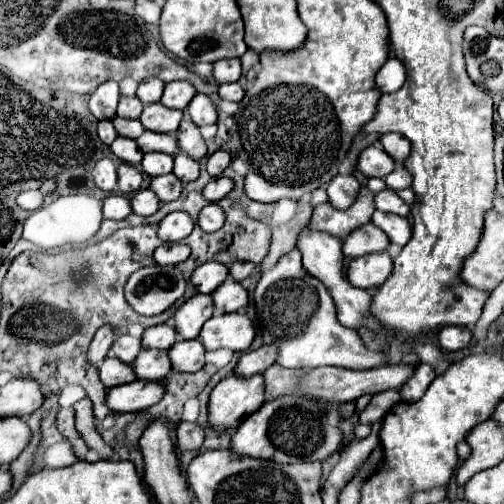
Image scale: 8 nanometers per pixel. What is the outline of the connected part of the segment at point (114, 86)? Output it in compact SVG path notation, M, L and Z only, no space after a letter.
M107 80L91 94L89 110L97 120L105 120L105 118L113 120L117 102L119 102L119 84L115 80Z

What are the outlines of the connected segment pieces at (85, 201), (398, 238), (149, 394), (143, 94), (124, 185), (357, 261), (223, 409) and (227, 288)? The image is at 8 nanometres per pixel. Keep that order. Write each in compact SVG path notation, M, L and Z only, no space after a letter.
M73 194L73 196L61 196L53 200L49 206L43 206L35 210L27 220L25 220L25 230L23 238L31 240L43 250L49 248L61 248L67 244L85 244L97 234L103 222L103 212L101 212L103 200L87 196L87 194Z
M375 210L371 222L375 226L379 226L389 236L389 242L393 242L397 246L405 246L409 242L409 238L411 238L411 226L409 226L407 218Z
M135 380L131 384L109 388L107 406L113 412L139 412L157 404L165 394L165 384Z
M149 78L149 80L143 80L137 88L137 96L143 104L153 104L153 102L159 102L161 96L163 96L163 88L165 88L165 82L163 80L157 80L157 78Z
M121 162L119 168L117 168L117 176L119 176L119 190L123 194L131 194L131 192L137 192L141 188L143 176L135 166Z
M373 252L367 256L353 258L347 270L347 278L357 288L375 288L381 286L393 270L389 252Z
M263 374L223 378L209 398L209 424L223 428L237 428L237 424L261 408L263 404Z
M225 280L213 294L213 302L217 312L237 312L247 306L249 294L237 280Z

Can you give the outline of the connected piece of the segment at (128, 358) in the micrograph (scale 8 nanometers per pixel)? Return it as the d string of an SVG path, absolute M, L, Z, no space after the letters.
M123 334L113 342L113 346L109 350L109 356L115 356L115 358L131 364L137 358L139 352L141 352L141 338Z

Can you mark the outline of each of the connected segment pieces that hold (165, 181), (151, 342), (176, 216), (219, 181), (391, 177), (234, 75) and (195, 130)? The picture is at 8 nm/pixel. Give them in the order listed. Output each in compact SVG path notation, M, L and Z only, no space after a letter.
M161 174L151 180L151 190L159 196L161 202L171 202L179 198L183 184L175 174Z
M157 324L143 332L143 348L157 348L157 350L169 350L175 344L177 330L169 324Z
M171 212L159 222L159 238L163 242L181 242L193 230L195 222L187 212Z
M219 176L219 178L213 178L213 180L203 188L203 196L205 196L209 202L217 202L217 200L225 198L231 188L233 188L233 180Z
M395 166L395 170L391 174L385 176L385 182L387 182L387 188L389 190L403 190L403 188L409 188L411 186L411 172L405 168L405 166Z
M239 58L217 60L213 64L213 74L219 84L237 82L241 78L241 60Z
M187 114L177 130L177 142L179 142L181 152L191 156L193 160L201 160L207 154L207 144L199 132L199 126L193 124L193 120L189 120Z

